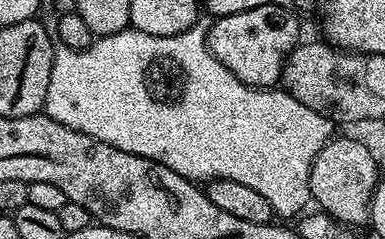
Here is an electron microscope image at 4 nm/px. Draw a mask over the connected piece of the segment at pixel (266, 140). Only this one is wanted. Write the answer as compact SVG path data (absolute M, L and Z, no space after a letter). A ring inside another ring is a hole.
M197 23L191 29L182 31L178 35L163 37L162 35L146 35L146 31L138 31L129 27L109 37L96 37L88 49L71 49L65 45L57 44L52 54L50 87L46 87L46 103L43 112L66 127L90 135L95 141L110 143L110 147L118 147L118 151L130 151L130 155L142 155L146 159L162 163L166 167L170 167L170 171L178 171L178 175L188 178L189 181L207 183L213 177L235 179L237 183L243 183L244 186L250 187L253 191L258 191L258 195L262 195L262 199L266 199L266 203L270 203L273 214L277 218L288 219L284 217L292 216L295 218L309 208L308 180L310 179L310 167L314 163L318 151L322 151L325 143L332 140L334 122L328 117L318 115L318 111L310 111L310 107L298 103L298 99L285 93L283 88L253 89L252 86L242 83L242 79L235 77L230 70L222 67L222 63L218 63L218 59L214 59L208 46L208 30L207 24Z

